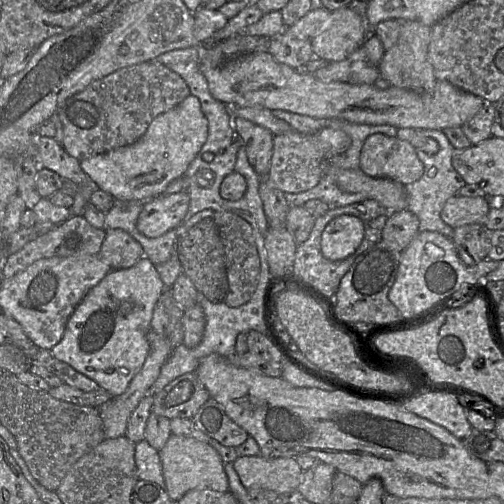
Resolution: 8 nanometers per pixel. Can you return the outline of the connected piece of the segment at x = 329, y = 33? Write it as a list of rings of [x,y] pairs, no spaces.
[[[348,7],[333,10],[330,19],[311,39],[315,57],[340,61],[360,47],[368,35],[365,18]]]

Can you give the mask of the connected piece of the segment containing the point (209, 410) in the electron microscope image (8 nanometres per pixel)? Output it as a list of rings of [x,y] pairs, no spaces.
[[[210,398],[197,411],[192,418],[196,428],[207,436],[217,440],[220,444],[227,447],[237,447],[247,440],[249,434],[246,430],[236,424],[225,412],[224,407]]]

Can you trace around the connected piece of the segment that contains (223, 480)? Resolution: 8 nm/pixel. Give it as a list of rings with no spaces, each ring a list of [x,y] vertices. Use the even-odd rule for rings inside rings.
[[[171,435],[166,445],[159,451],[165,489],[171,500],[180,500],[187,492],[195,489],[229,491],[229,482],[219,453],[209,444],[194,438]]]

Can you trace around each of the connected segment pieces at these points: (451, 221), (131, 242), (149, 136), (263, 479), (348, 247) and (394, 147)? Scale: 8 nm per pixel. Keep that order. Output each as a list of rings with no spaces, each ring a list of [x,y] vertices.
[[[454,195],[446,201],[440,215],[451,228],[467,224],[484,225],[491,206],[486,197]]]
[[[108,229],[98,256],[112,270],[119,270],[133,267],[145,254],[142,245],[128,232]]]
[[[190,94],[173,109],[155,117],[144,135],[134,143],[82,159],[80,165],[97,187],[111,194],[116,201],[147,201],[163,194],[172,181],[185,174],[207,137],[208,120],[200,100]]]
[[[239,456],[233,466],[247,489],[263,488],[292,495],[297,493],[303,474],[292,457]]]
[[[353,215],[332,219],[321,234],[321,252],[331,261],[340,261],[353,255],[364,237],[364,222]]]
[[[380,133],[365,140],[359,168],[369,176],[388,178],[402,184],[415,182],[424,173],[424,165],[411,143]]]

